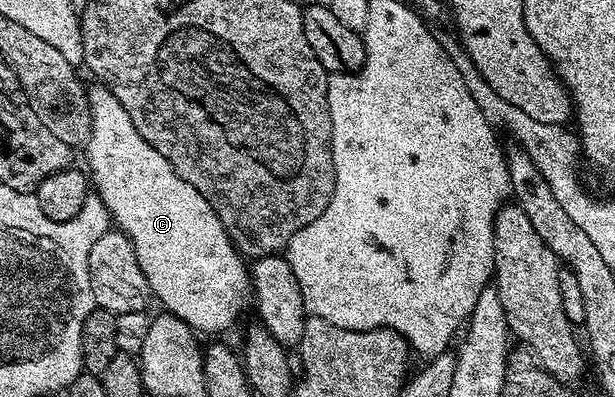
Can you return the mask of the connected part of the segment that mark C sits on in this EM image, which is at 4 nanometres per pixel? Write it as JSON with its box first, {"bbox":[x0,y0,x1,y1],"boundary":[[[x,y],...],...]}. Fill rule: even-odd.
{"bbox":[83,83,254,335],"boundary":[[[100,83],[94,84],[94,86],[94,89],[92,86],[88,90],[91,127],[89,128],[89,139],[83,146],[83,152],[85,152],[85,161],[89,164],[87,173],[91,178],[91,185],[95,190],[96,196],[100,197],[103,204],[105,204],[112,224],[120,229],[122,233],[125,233],[127,239],[131,239],[131,243],[135,247],[135,255],[139,259],[139,267],[143,267],[143,275],[147,275],[149,291],[155,298],[156,304],[158,301],[161,304],[160,308],[164,312],[183,319],[183,323],[187,323],[192,327],[193,332],[198,335],[204,335],[204,333],[217,333],[213,335],[221,335],[224,329],[229,329],[236,323],[237,316],[248,305],[250,308],[251,298],[254,296],[253,278],[246,258],[237,252],[236,245],[230,239],[229,232],[223,227],[219,215],[215,215],[211,203],[207,203],[207,199],[203,199],[203,195],[199,195],[199,191],[195,191],[195,187],[191,187],[191,183],[187,183],[187,179],[179,179],[175,167],[171,167],[171,163],[167,163],[167,159],[163,159],[163,155],[159,155],[159,151],[155,151],[155,147],[151,147],[151,143],[147,143],[147,139],[143,139],[143,135],[139,135],[139,131],[135,131],[135,123],[131,123],[131,115],[127,115],[127,111],[123,111],[123,105],[115,99],[113,92]]]}

